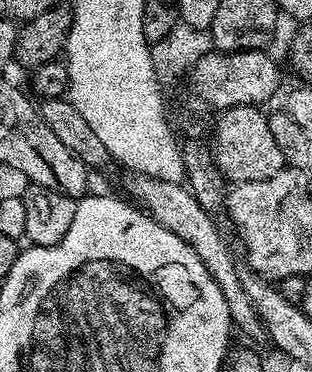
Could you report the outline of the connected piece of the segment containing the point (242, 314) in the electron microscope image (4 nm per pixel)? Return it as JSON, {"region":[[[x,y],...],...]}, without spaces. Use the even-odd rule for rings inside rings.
{"region":[[[130,173],[128,177],[125,184],[138,199],[135,200],[140,203],[145,213],[150,214],[159,224],[163,224],[163,228],[175,232],[179,236],[179,240],[183,240],[187,244],[191,244],[191,248],[195,248],[195,254],[199,256],[199,260],[203,260],[203,264],[207,268],[207,272],[211,272],[215,284],[219,284],[219,292],[223,292],[223,300],[227,300],[227,308],[234,327],[238,331],[241,329],[249,338],[262,337],[261,317],[255,312],[253,302],[243,288],[242,271],[237,270],[233,264],[229,248],[225,244],[220,230],[213,223],[214,215],[210,211],[204,210],[188,185],[155,180],[151,176],[135,173]]]}

